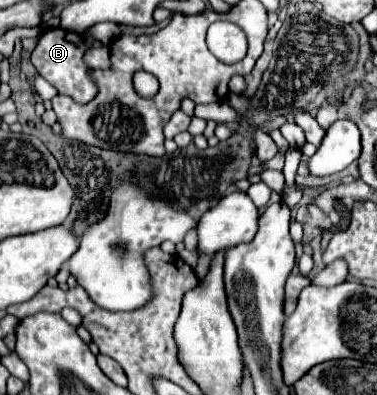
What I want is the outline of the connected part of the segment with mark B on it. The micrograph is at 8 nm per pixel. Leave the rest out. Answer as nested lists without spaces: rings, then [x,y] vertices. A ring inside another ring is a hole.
[[[54,28],[54,30],[44,30],[34,52],[32,52],[32,64],[36,68],[36,72],[48,80],[54,88],[58,88],[58,92],[72,96],[76,102],[90,102],[90,98],[94,98],[96,94],[96,86],[94,82],[90,82],[86,64],[82,62],[82,54],[88,50],[88,46],[84,44],[82,36],[76,32],[66,32],[62,28]]]

